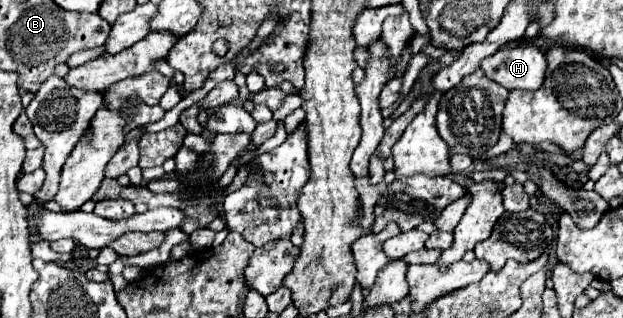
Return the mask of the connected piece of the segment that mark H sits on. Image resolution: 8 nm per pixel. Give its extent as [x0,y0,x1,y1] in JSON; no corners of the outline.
[482,45,546,91]

